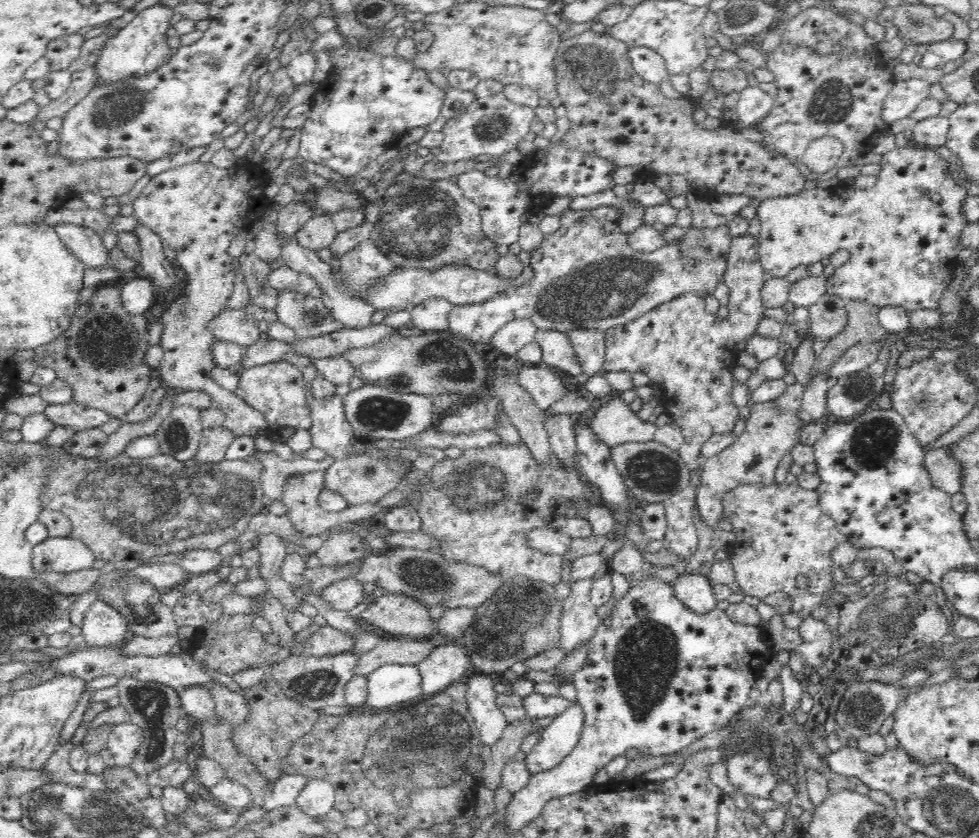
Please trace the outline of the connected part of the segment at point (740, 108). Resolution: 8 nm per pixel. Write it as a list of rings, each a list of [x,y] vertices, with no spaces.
[[[746,85],[740,91],[740,98],[734,107],[736,122],[742,122],[747,129],[757,127],[763,118],[772,110],[775,98],[766,94],[760,87]]]

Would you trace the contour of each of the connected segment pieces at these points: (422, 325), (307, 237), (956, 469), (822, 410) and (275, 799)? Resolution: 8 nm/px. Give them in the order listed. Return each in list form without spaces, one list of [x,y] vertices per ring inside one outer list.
[[[428,298],[410,309],[411,328],[418,333],[448,333],[448,314],[454,306],[446,298]]]
[[[316,213],[297,232],[297,241],[304,249],[320,251],[330,248],[336,240],[336,230],[334,221],[329,214]]]
[[[947,447],[925,451],[924,468],[928,471],[931,484],[946,494],[956,494],[961,485],[961,465],[954,462],[947,453]]]
[[[814,372],[811,384],[805,388],[803,404],[798,410],[798,416],[806,423],[828,420],[827,401],[829,387],[825,376]]]
[[[284,774],[272,788],[271,794],[266,795],[264,810],[270,811],[281,807],[293,806],[297,803],[300,792],[306,787],[309,779],[302,774]]]

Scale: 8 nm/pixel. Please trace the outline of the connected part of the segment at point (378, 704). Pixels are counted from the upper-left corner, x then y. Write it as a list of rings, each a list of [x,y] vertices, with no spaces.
[[[384,663],[365,676],[365,704],[375,711],[412,701],[421,692],[421,676],[417,665]]]

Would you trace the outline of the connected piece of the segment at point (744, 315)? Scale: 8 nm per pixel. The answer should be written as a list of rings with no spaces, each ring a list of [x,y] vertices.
[[[748,233],[742,237],[734,237],[731,240],[731,246],[728,254],[726,270],[723,281],[729,289],[728,316],[726,318],[717,317],[714,314],[708,314],[705,310],[703,296],[697,292],[684,292],[678,298],[664,302],[656,306],[654,310],[646,312],[640,318],[628,322],[627,325],[618,326],[615,329],[608,330],[605,335],[605,359],[603,368],[606,372],[641,372],[645,374],[651,382],[655,382],[662,394],[659,396],[664,412],[676,421],[684,433],[684,444],[679,448],[682,459],[690,468],[690,484],[679,490],[674,496],[663,500],[666,509],[667,529],[664,535],[664,549],[676,554],[679,560],[689,560],[696,553],[699,546],[697,528],[693,523],[692,507],[696,490],[700,482],[700,470],[702,465],[697,464],[700,456],[700,448],[712,436],[712,433],[730,432],[737,423],[738,411],[736,404],[732,401],[733,389],[735,386],[732,369],[736,365],[736,356],[738,350],[736,344],[739,341],[746,340],[755,334],[758,328],[758,322],[764,318],[765,307],[762,300],[762,288],[768,277],[764,274],[764,269],[758,259],[758,239],[750,236]]]

